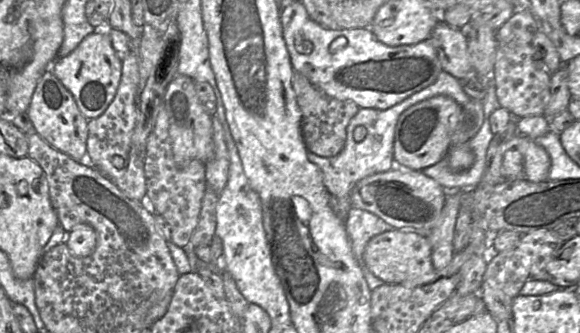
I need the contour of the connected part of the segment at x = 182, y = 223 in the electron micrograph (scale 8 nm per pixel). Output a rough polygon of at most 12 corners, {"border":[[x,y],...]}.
{"border":[[164,101],[145,154],[147,210],[190,247],[206,164],[175,162]]}

